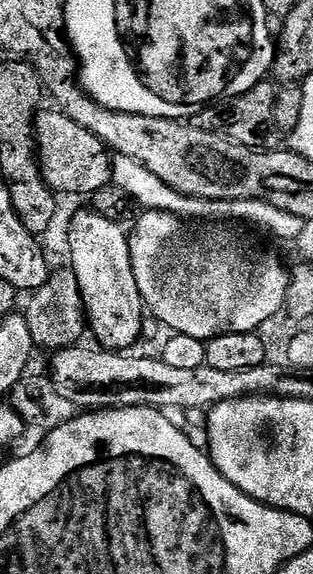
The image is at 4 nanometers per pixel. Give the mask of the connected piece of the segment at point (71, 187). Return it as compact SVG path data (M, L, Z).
M55 108L41 112L34 121L34 139L38 144L38 163L42 180L48 188L57 194L77 193L87 198L102 191L102 187L113 184L113 154L103 141L99 141L86 127L78 127L74 119L70 119Z

